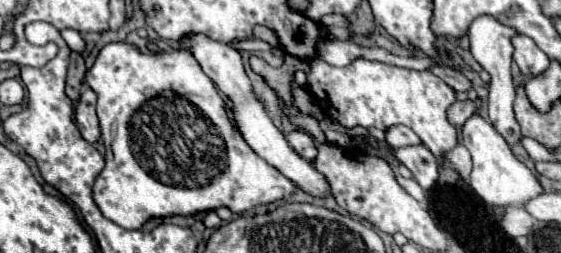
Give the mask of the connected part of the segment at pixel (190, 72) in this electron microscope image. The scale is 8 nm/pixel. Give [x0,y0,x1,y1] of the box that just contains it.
[85,41,299,229]

